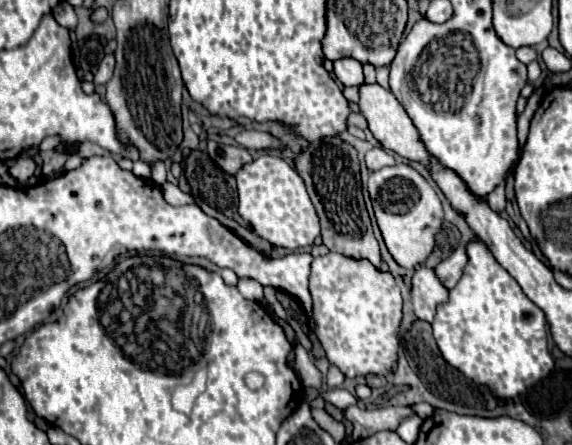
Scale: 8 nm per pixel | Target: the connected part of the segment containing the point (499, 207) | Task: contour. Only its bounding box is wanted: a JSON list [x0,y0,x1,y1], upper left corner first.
[488,186,506,212]

